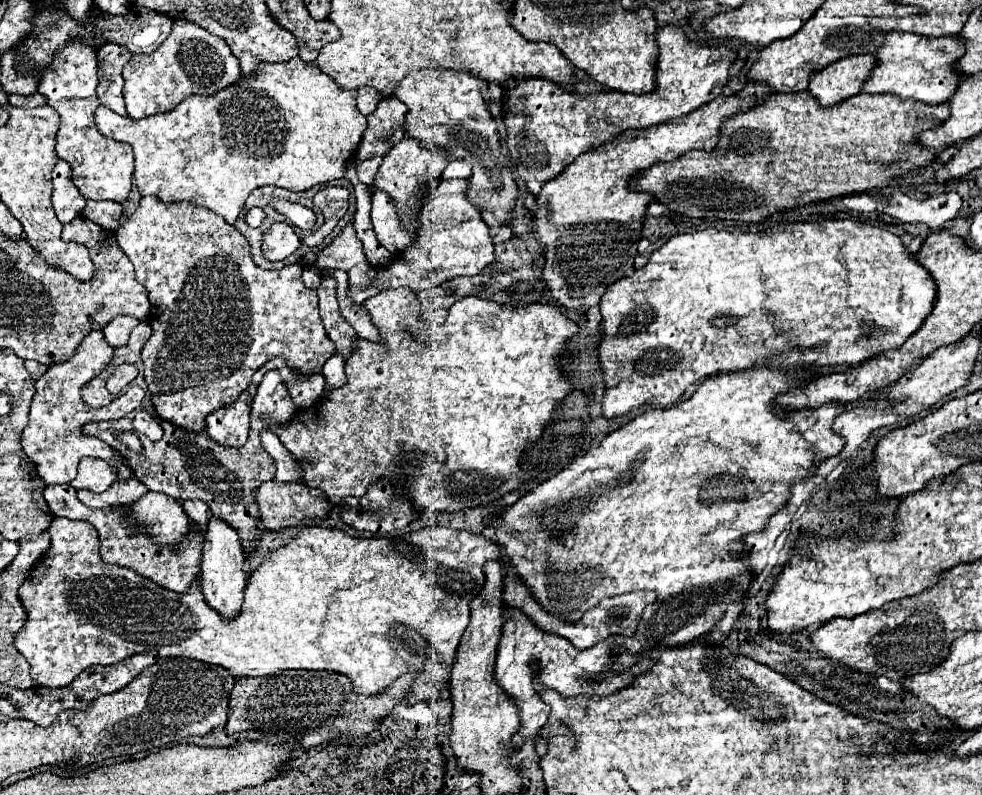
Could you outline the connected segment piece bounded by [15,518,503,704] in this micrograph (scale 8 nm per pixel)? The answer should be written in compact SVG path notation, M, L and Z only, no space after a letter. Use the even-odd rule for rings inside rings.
M55 518L51 528L51 546L41 558L41 564L33 566L25 578L25 582L19 588L19 598L27 610L27 622L25 626L17 632L15 636L15 648L25 656L25 660L31 666L31 678L33 678L33 686L35 688L61 688L67 686L75 680L77 674L81 674L85 668L93 666L93 664L115 664L121 662L133 654L141 654L141 652L157 652L159 658L169 658L169 656L187 656L187 658L195 658L207 664L217 664L223 666L227 670L231 670L233 676L243 678L243 676L267 676L267 674L277 674L281 670L287 668L305 668L305 670L329 670L329 672L341 672L347 674L353 680L353 690L359 694L377 694L381 690L385 690L395 678L399 678L401 674L407 672L419 672L411 690L409 690L409 704L415 704L419 700L429 700L435 702L439 698L439 690L443 688L443 684L447 684L449 680L449 672L451 666L455 662L455 650L459 646L459 640L469 624L469 602L471 598L477 596L477 592L481 590L483 582L485 582L485 574L483 574L483 564L487 560L501 560L501 550L497 544L485 540L481 534L473 534L467 530L451 530L451 528L443 528L443 526L425 526L417 532L409 532L397 538L353 538L337 528L323 528L323 526L303 526L299 530L299 534L295 538L291 538L285 546L277 548L277 550L269 550L267 556L261 560L261 564L249 574L249 582L245 588L245 598L243 598L243 608L241 614L237 614L237 618L221 618L221 614L217 614L203 598L201 594L201 586L199 580L195 580L189 586L189 592L177 594L173 590L167 590L139 574L135 574L133 570L125 570L121 566L111 566L105 564L99 556L99 538L97 538L97 528L91 526L89 522L83 520L69 520L69 518ZM437 642L441 642L441 646L445 646L445 650L441 650L441 654L445 656L433 656L433 650L437 650Z

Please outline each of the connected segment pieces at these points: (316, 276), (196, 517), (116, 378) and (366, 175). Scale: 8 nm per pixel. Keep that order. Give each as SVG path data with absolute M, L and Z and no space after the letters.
M313 264L305 266L303 272L301 272L301 276L303 276L303 284L305 284L307 288L319 288L319 284L321 284L321 274L319 274L319 270L313 268Z
M185 500L183 510L199 526L205 526L207 520L209 520L209 506L205 502L201 502L201 500Z
M122 364L113 372L113 376L107 380L107 390L111 394L119 394L135 376L137 376L137 368L135 366Z
M373 156L373 158L367 160L367 162L357 160L357 174L359 174L359 178L361 178L365 184L373 186L373 178L375 178L381 162L383 162L383 156Z

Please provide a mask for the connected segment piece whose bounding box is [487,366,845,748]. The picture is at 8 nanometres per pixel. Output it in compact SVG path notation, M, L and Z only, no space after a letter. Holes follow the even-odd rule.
M755 366L755 368L745 370L741 374L721 374L719 378L705 380L689 400L683 400L681 404L675 404L675 406L669 406L669 408L659 408L659 410L649 410L645 414L639 414L637 418L633 418L625 426L621 426L615 432L607 434L601 442L597 442L597 444L589 446L587 450L583 450L581 454L573 456L571 462L565 468L561 468L559 472L549 476L533 492L525 494L515 504L507 506L505 512L499 518L489 518L487 520L487 526L495 526L497 528L497 542L501 546L505 546L505 562L509 562L509 566L513 566L517 578L531 592L535 602L551 616L557 616L557 618L561 618L565 622L577 622L585 612L589 612L593 606L597 606L603 598L621 596L621 594L629 594L629 592L635 592L635 590L653 590L657 594L655 602L649 604L643 610L643 616L641 616L639 626L637 626L637 634L633 634L631 638L629 636L621 636L621 634L619 636L609 636L607 640L603 640L603 642L599 642L599 644L595 644L593 648L587 648L587 650L577 650L567 638L561 638L559 634L541 630L525 612L521 612L521 608L505 606L503 638L499 642L497 662L495 662L495 682L501 686L501 690L505 690L505 694L515 702L515 706L519 710L521 726L519 726L517 734L513 734L513 746L521 748L525 742L535 740L539 736L541 728L547 724L547 718L549 718L549 706L541 700L541 696L533 688L533 680L539 680L547 688L557 690L563 698L573 698L573 696L579 696L579 694L589 694L589 696L609 696L609 694L615 694L617 690L623 690L625 686L633 684L637 674L645 674L655 664L655 660L643 656L647 650L653 650L653 648L659 648L659 646L671 646L673 648L673 646L689 644L691 640L703 636L723 616L727 604L735 602L749 588L749 568L743 562L739 562L739 560L735 562L735 558L729 556L729 550L737 552L741 548L739 544L735 544L735 542L739 542L741 534L749 534L749 532L757 532L757 530L765 528L767 518L771 514L775 514L779 508L783 508L785 502L789 500L789 484L793 480L799 480L799 478L805 478L805 476L813 474L815 462L819 458L827 458L831 454L839 454L841 448L843 448L843 438L833 434L833 430L831 430L831 424L833 424L835 416L845 410L843 404L827 404L827 406L821 406L817 410L791 412L787 418L779 418L779 416L775 416L771 412L771 404L773 404L777 394L787 392L789 388L799 386L805 380L807 378L797 378L797 372L793 372L793 370L785 370L783 372L783 370L769 370L769 368L763 368L763 366ZM615 648L625 650L631 656L635 656L637 662L631 666L631 670L623 670L623 672L611 670L613 662L617 660L617 654L613 652Z

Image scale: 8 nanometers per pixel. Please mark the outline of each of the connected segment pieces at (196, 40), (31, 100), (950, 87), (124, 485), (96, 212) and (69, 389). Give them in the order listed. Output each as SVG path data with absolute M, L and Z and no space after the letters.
M175 20L167 40L151 54L133 54L123 68L123 96L131 118L145 118L173 110L191 94L215 94L239 80L241 68L223 38L217 38L189 20Z
M37 92L31 94L31 96L19 96L19 94L9 96L9 104L17 106L17 108L37 108L37 106L41 106L45 102L47 102L47 98L41 96L41 94L37 94Z
M887 32L883 46L877 48L875 66L865 80L861 92L869 94L891 94L897 98L911 98L923 104L941 104L953 96L961 76L953 72L953 62L961 58L963 44L957 36L927 38L911 32Z
M129 478L129 480L115 480L113 486L105 492L101 492L101 494L79 490L77 498L89 508L107 508L107 506L113 506L113 504L135 502L145 492L147 492L147 488L137 478Z
M87 200L85 208L83 208L83 216L85 218L89 218L95 224L101 224L101 228L109 228L109 230L117 230L119 228L121 212L123 212L123 208L117 202Z
M91 330L87 338L83 338L81 346L77 346L75 354L65 360L51 364L47 372L37 378L35 382L35 396L29 412L29 424L25 426L21 434L21 446L29 460L35 464L37 474L47 484L69 484L77 474L77 462L85 456L105 458L113 460L113 452L109 446L93 436L81 434L81 426L85 422L97 422L97 420L111 420L111 418L123 418L131 410L139 408L143 402L145 390L141 388L141 400L133 400L133 404L119 404L119 406L107 406L105 408L91 408L81 400L81 390L87 382L91 382L95 376L99 376L107 364L113 360L113 348L105 342L103 332Z

